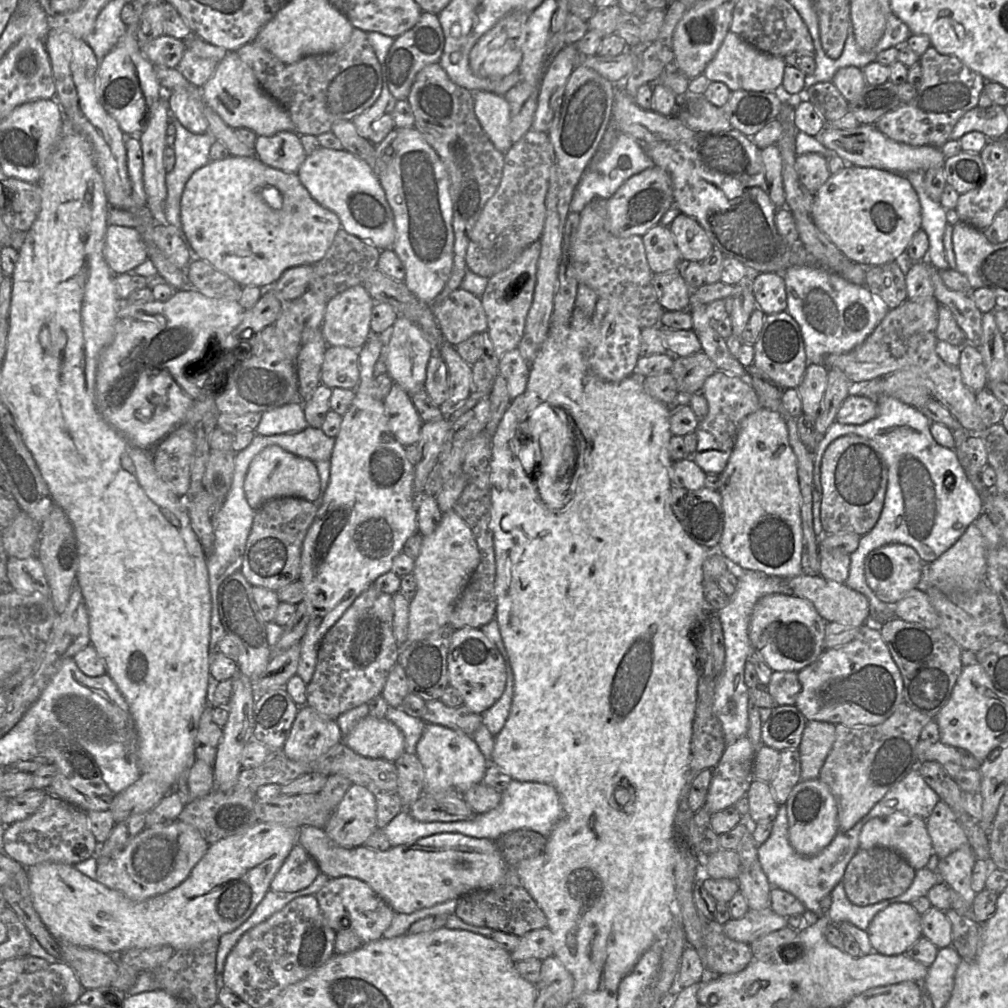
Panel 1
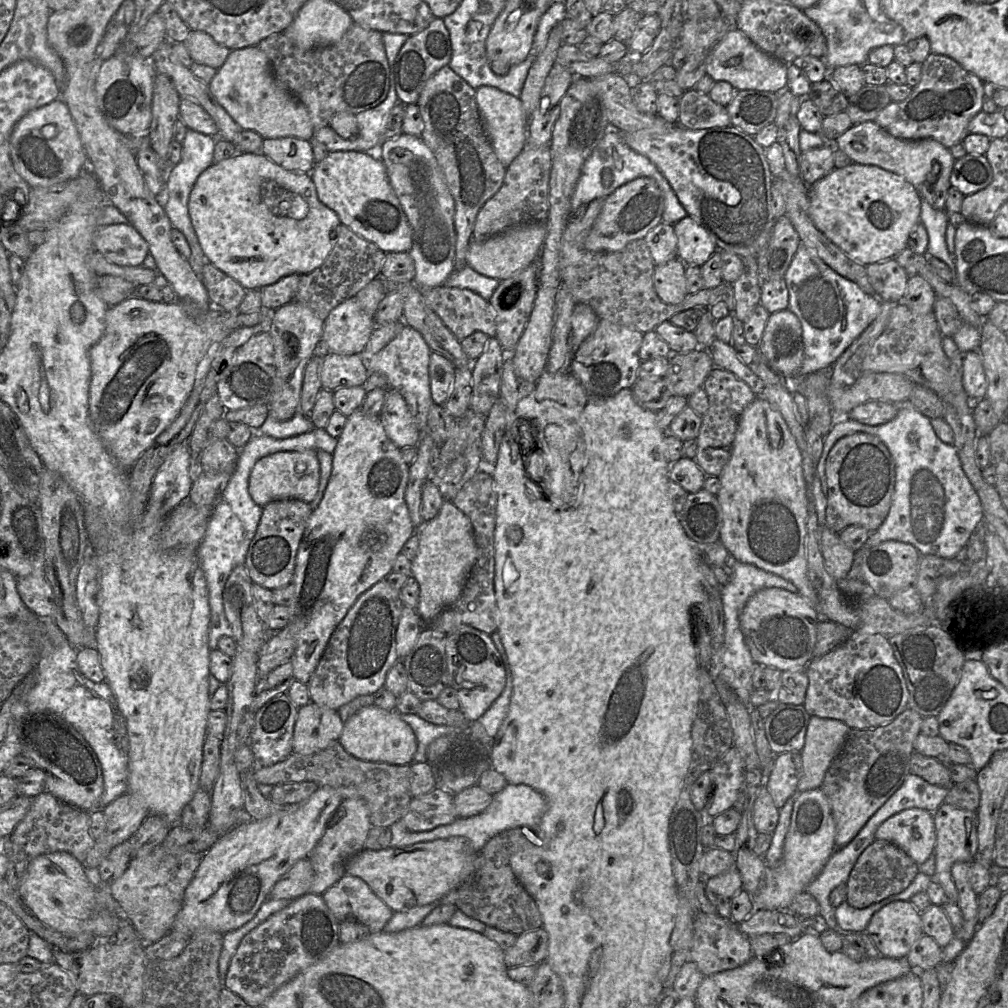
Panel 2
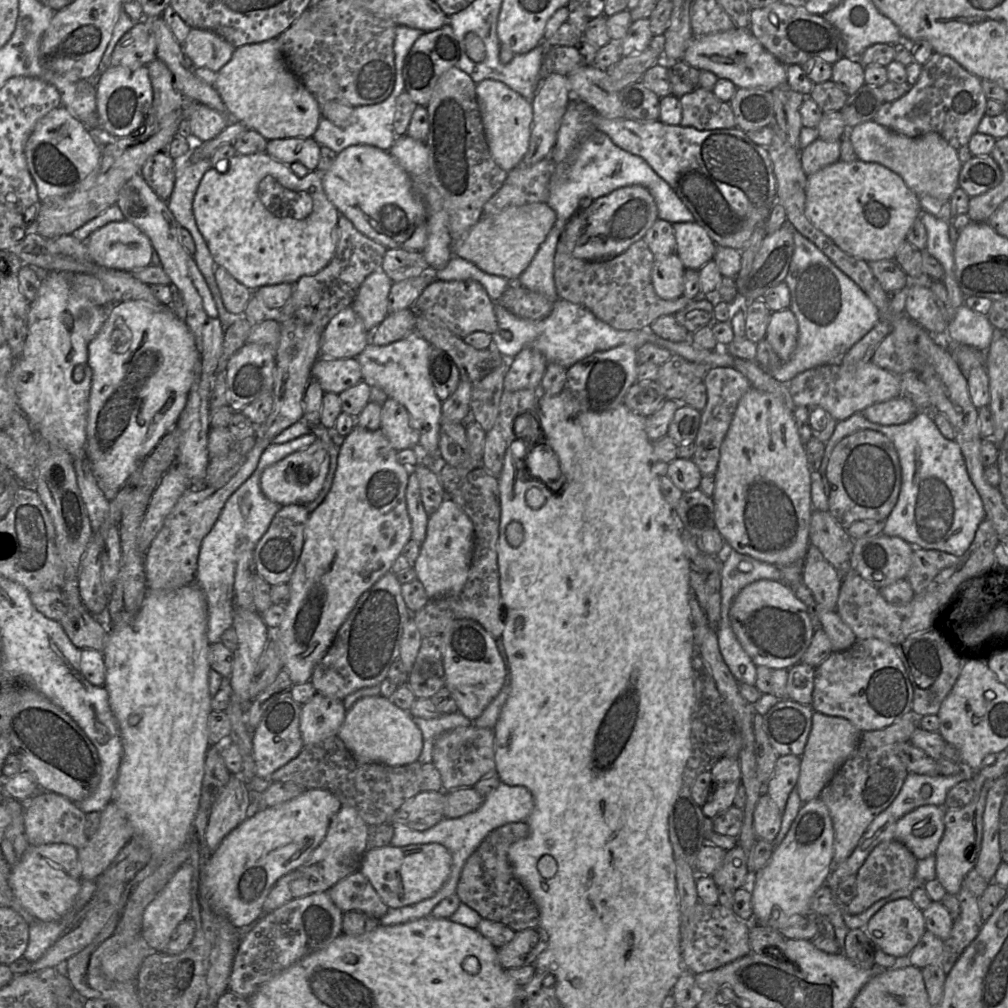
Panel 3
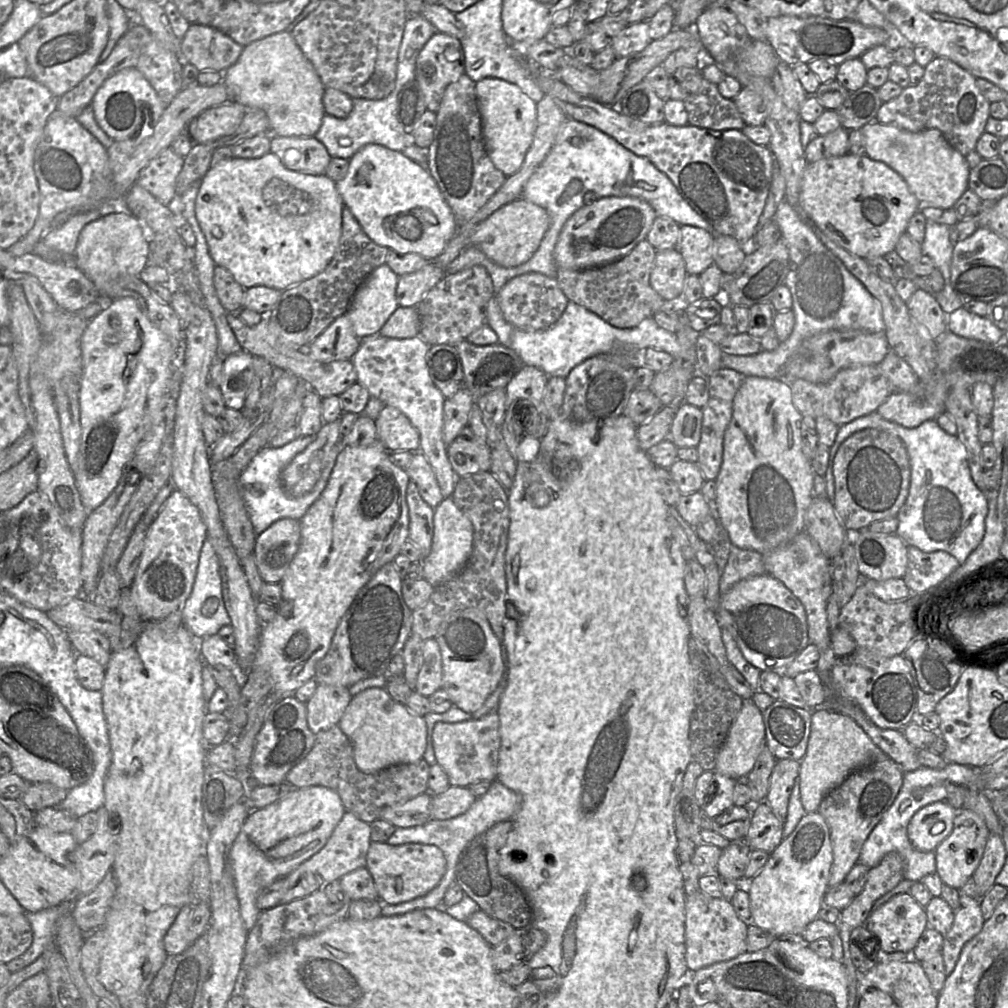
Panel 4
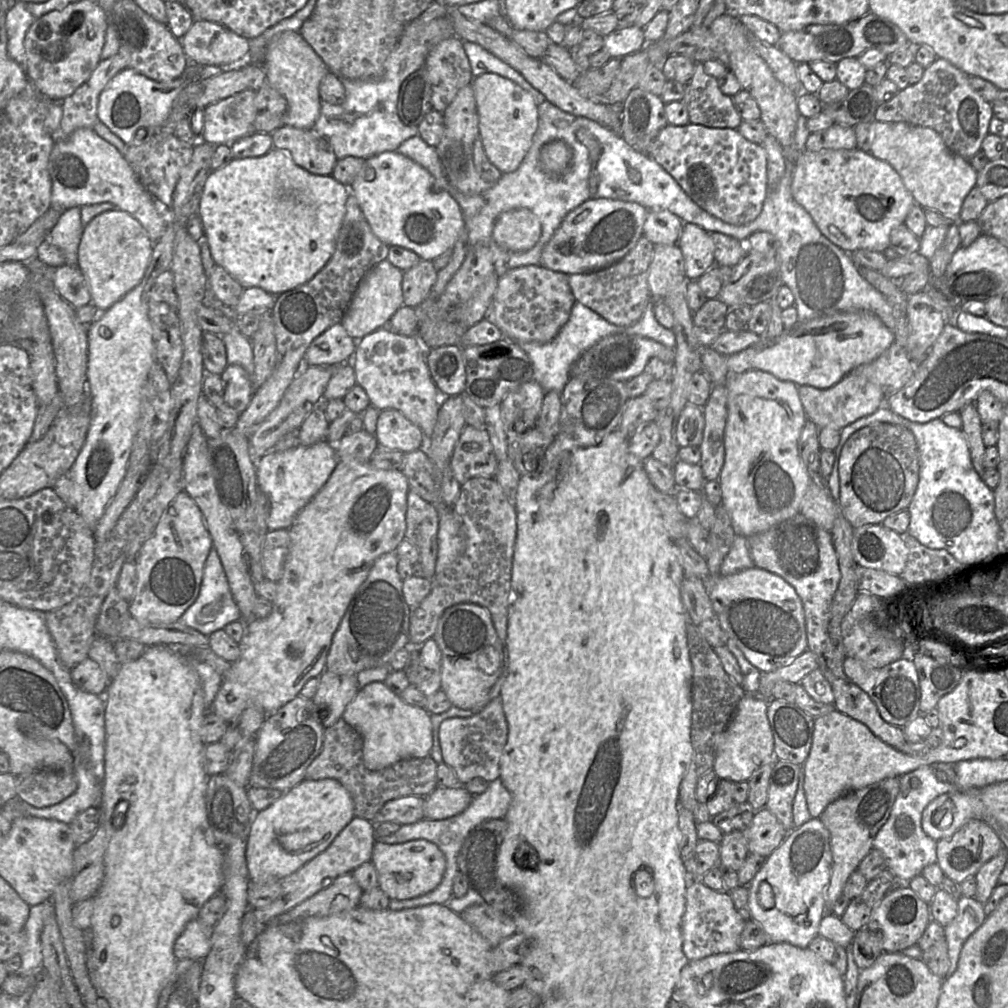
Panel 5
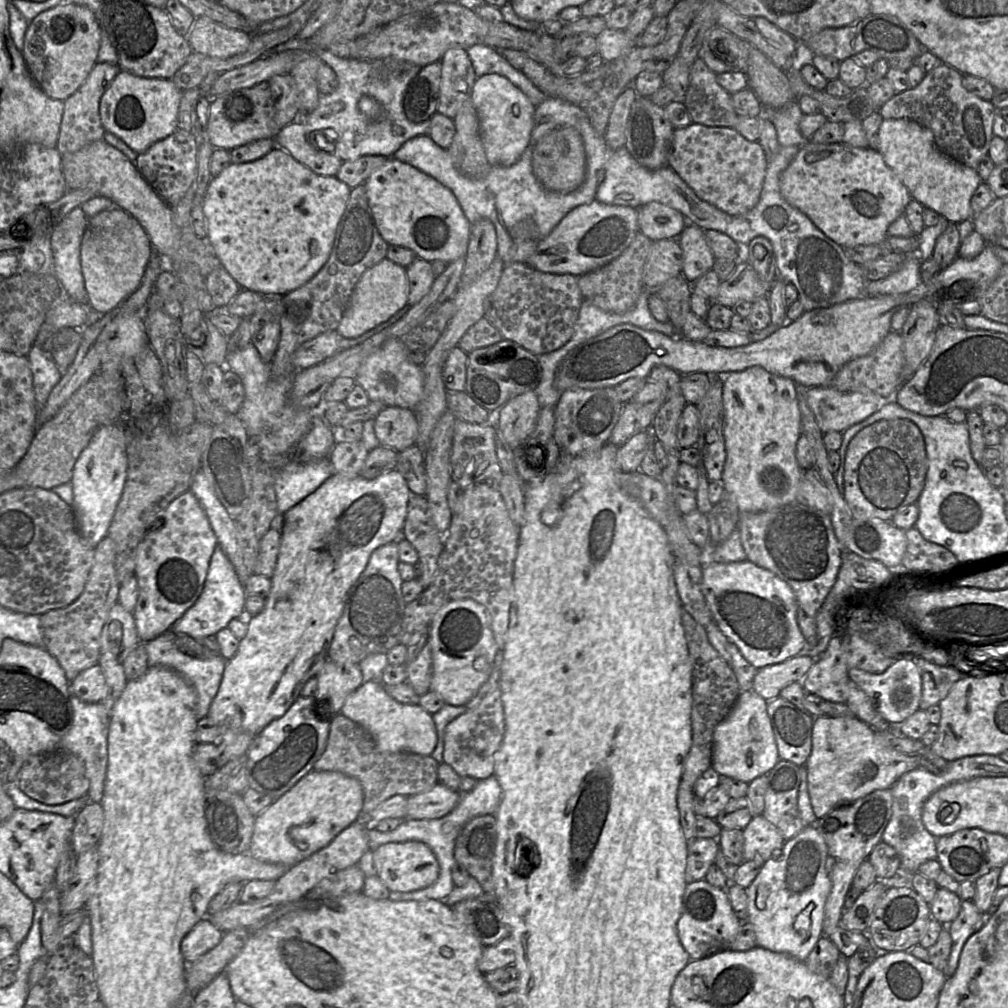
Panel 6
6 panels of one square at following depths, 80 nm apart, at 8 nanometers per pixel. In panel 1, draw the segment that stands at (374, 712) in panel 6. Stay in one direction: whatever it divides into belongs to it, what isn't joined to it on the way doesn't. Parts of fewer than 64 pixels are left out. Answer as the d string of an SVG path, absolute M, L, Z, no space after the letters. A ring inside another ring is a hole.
M366 716L360 720L342 742L357 754L395 762L405 753L401 730L385 717Z

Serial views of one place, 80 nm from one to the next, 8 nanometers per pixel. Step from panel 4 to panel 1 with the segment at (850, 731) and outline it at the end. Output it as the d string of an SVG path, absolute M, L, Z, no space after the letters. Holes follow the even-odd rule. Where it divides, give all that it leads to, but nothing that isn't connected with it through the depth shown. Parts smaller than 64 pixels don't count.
M808 721L799 745L801 781L817 779L835 741L835 725Z

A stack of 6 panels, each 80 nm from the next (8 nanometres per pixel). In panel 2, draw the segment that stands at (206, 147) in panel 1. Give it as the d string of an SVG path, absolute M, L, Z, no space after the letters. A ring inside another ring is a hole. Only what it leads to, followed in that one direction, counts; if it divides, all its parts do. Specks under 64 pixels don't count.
M188 129L181 143L181 159L175 166L172 166L167 174L164 209L172 226L185 236L191 249L191 257L188 261L198 274L203 266L210 261L206 258L193 228L188 212L188 201L199 175L214 163L213 153L217 138Z

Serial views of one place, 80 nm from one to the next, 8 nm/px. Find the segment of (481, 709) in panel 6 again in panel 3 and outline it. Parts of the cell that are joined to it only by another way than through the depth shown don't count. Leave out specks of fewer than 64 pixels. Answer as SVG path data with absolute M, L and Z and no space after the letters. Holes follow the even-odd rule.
M471 725L442 733L434 742L432 764L441 775L442 792L474 787L479 780L495 773L494 729Z

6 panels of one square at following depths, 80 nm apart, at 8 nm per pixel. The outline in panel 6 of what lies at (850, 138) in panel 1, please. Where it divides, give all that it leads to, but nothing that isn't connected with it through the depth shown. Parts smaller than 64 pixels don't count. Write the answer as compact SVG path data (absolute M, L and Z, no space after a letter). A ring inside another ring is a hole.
M908 118L883 119L878 129L877 151L908 189L912 199L959 224L973 220L971 197L983 182L977 171L940 151L931 129Z

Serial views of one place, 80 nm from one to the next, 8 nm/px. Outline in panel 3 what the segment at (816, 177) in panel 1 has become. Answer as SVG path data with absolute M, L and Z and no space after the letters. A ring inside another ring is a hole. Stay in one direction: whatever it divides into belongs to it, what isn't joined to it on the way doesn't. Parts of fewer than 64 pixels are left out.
M818 138L800 151L801 166L807 176L839 159L840 140Z

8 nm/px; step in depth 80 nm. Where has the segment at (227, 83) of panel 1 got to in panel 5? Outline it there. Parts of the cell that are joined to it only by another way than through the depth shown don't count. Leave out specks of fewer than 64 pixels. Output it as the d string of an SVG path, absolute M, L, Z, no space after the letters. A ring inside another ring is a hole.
M286 31L279 34L267 46L262 63L265 81L275 88L287 101L284 126L309 130L320 115L319 86L328 68L299 32Z

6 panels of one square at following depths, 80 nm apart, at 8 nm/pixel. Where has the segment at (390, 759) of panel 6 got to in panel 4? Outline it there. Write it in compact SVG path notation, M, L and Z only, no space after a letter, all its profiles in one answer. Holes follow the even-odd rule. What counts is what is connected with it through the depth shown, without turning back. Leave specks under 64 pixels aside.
M339 725L316 735L314 746L308 755L287 774L285 782L295 788L323 786L336 792L346 811L371 824L380 819L382 811L390 806L403 804L416 796L429 792L430 765L421 759L413 764L389 766L375 773L361 771L354 760L354 749L350 739Z

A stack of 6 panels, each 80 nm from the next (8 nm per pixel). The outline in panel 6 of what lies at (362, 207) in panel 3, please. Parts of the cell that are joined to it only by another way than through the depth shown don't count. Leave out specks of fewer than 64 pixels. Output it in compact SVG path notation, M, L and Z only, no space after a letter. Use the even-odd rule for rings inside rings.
M388 157L369 175L363 184L366 188L368 205L376 228L386 243L409 248L416 254L417 258L428 262L443 260L450 263L466 256L471 224L465 217L452 191L436 179L408 163L394 157Z

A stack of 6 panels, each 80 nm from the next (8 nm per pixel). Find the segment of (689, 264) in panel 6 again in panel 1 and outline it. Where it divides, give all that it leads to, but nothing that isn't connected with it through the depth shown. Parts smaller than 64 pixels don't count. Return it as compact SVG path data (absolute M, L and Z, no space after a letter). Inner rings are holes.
M680 212L669 228L685 263L701 263L714 248L699 222L684 213Z

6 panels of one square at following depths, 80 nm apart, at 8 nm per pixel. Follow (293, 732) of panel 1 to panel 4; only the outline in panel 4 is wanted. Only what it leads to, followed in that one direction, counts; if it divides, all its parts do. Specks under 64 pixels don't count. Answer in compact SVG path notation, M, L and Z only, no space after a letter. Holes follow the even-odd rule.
M319 684L306 703L310 730L317 735L338 725L352 698L347 687Z

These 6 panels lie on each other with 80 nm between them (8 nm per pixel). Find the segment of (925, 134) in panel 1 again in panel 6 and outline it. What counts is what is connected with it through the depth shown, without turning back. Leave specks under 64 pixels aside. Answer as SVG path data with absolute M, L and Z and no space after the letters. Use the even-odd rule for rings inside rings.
M939 62L927 72L923 80L913 88L896 93L877 111L883 119L908 118L932 130L935 143L940 151L954 160L977 170L981 160L988 155L993 134L994 116L997 109L990 100L983 100L963 86L963 75L953 67Z

